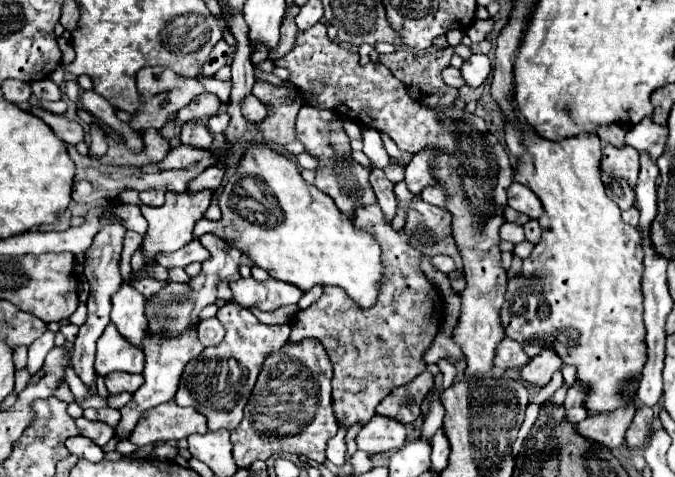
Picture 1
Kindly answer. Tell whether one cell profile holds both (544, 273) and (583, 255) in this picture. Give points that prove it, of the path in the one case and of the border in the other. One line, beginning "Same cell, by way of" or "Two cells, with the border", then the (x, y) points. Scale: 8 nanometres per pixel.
Same cell, by way of (563, 259)

